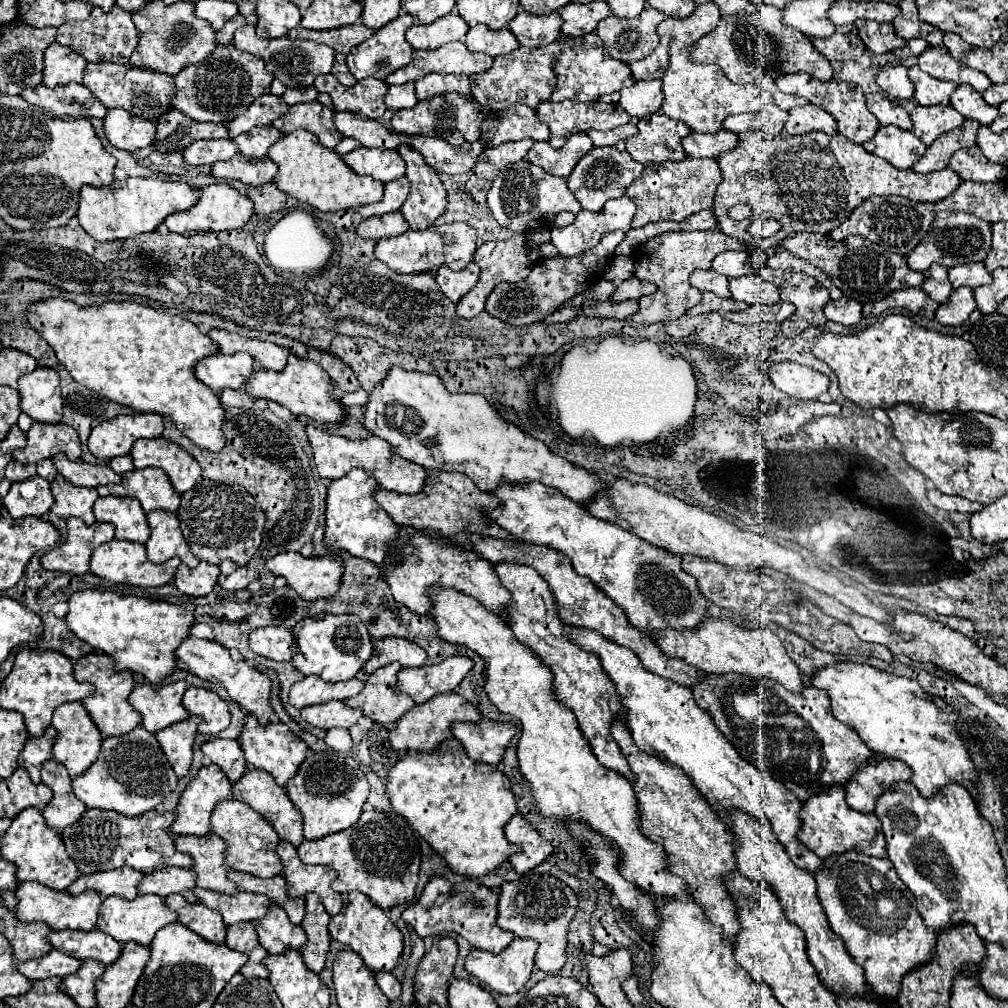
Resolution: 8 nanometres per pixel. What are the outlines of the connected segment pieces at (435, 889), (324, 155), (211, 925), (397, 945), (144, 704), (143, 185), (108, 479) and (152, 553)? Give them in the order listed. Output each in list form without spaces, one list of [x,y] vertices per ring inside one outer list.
[[[434,875],[426,883],[420,899],[402,913],[402,919],[408,925],[412,925],[412,929],[420,937],[428,937],[428,935],[440,937],[440,935],[448,935],[448,933],[458,933],[476,949],[500,953],[514,939],[514,935],[510,931],[502,931],[496,925],[496,905],[498,905],[498,895],[494,895],[488,887],[484,887],[476,881],[452,885],[444,877]]]
[[[296,131],[296,133],[284,135],[280,141],[276,141],[268,149],[268,157],[278,165],[274,183],[290,197],[302,203],[308,203],[320,211],[358,209],[360,205],[380,201],[384,191],[382,181],[368,175],[356,175],[336,151],[320,145],[316,135],[308,131]]]
[[[178,895],[166,897],[164,901],[172,911],[178,913],[178,921],[182,925],[186,925],[194,933],[202,935],[210,943],[224,943],[226,925],[216,911],[208,909],[202,903],[188,903],[188,901],[184,901],[184,897],[178,897]]]
[[[352,891],[348,895],[344,895],[344,907],[338,915],[330,917],[330,925],[328,925],[330,937],[348,945],[352,951],[356,951],[364,965],[370,971],[392,971],[394,965],[400,959],[402,953],[402,933],[398,931],[398,927],[390,921],[388,913],[382,911],[380,907],[376,907],[364,893],[360,891]]]
[[[186,681],[168,685],[136,685],[128,703],[142,715],[142,727],[156,733],[172,723],[184,721],[190,713],[182,707],[182,695],[188,689]]]
[[[134,177],[130,187],[84,187],[80,191],[78,219],[82,229],[96,241],[116,241],[128,239],[142,233],[156,231],[156,227],[176,211],[186,211],[196,205],[200,191],[180,181],[162,179],[142,179]]]
[[[64,453],[52,457],[58,473],[76,487],[98,487],[122,481],[122,477],[108,465],[90,465],[84,461],[70,461]]]
[[[152,511],[146,515],[148,525],[150,525],[150,539],[146,543],[148,559],[152,563],[164,563],[172,557],[178,557],[182,563],[188,567],[196,567],[200,561],[192,555],[188,549],[188,543],[184,541],[180,533],[180,521],[176,513],[168,511]]]

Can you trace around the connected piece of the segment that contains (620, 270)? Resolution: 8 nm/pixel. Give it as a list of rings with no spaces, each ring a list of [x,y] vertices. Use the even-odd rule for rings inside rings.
[[[618,255],[610,261],[608,269],[604,271],[604,279],[612,283],[620,283],[624,279],[630,279],[634,275],[634,261],[626,255]]]

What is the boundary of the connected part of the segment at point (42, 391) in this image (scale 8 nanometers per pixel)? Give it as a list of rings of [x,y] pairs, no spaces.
[[[38,367],[18,379],[20,409],[40,423],[60,423],[62,395],[58,373],[48,367]]]

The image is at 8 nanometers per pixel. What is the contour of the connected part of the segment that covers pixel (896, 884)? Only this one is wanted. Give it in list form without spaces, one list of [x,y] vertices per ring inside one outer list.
[[[852,851],[848,853],[848,869],[842,869],[840,865],[834,865],[832,869],[822,869],[820,873],[816,873],[816,883],[818,883],[818,899],[828,917],[830,929],[844,939],[848,953],[864,969],[864,975],[872,991],[876,995],[896,999],[904,975],[924,965],[928,957],[934,959],[936,937],[932,931],[926,929],[924,921],[920,919],[920,913],[916,913],[916,899],[912,897],[912,893],[908,893],[906,885],[892,869],[892,863],[888,859],[874,859]]]

